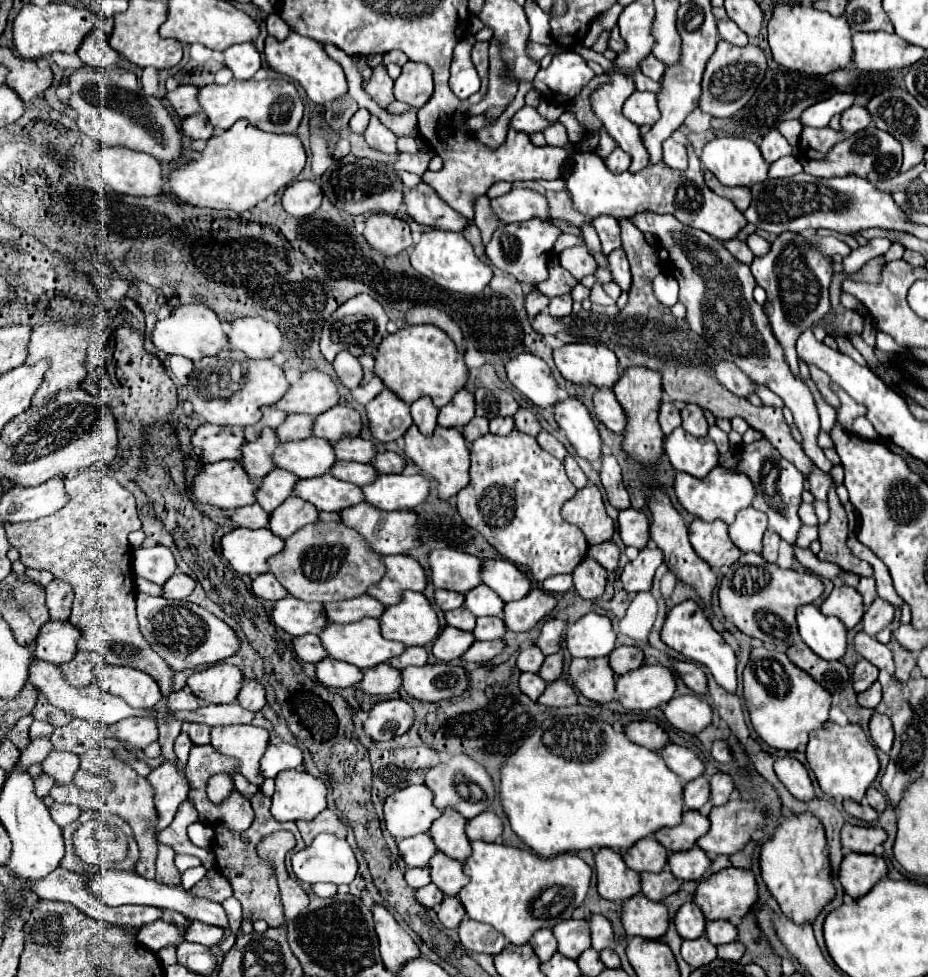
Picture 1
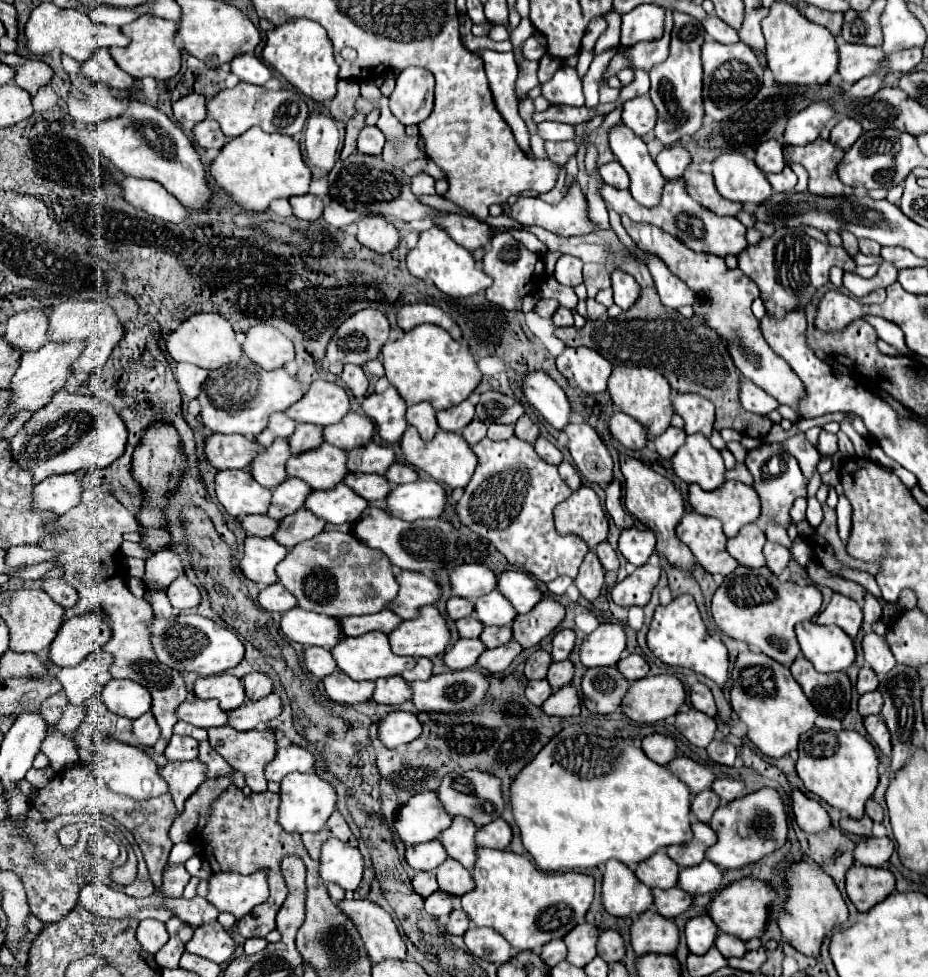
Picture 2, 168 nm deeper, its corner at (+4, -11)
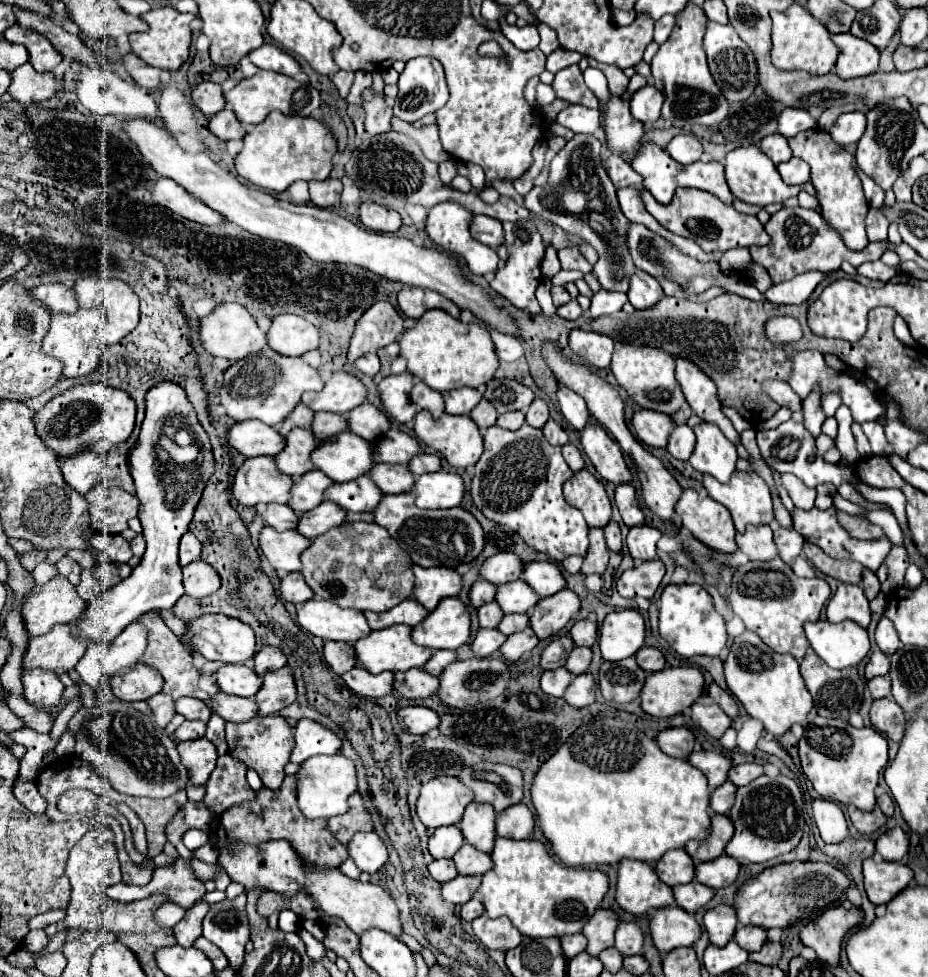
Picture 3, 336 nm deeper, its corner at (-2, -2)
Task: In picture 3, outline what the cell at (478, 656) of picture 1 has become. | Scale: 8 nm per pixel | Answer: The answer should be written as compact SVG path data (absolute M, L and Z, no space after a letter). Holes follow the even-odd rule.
M526 628L526 630L518 632L518 634L508 636L508 640L502 644L500 652L504 654L504 658L506 658L508 662L516 662L522 654L534 650L538 642L540 642L540 640L538 640L538 636L532 632L532 628Z

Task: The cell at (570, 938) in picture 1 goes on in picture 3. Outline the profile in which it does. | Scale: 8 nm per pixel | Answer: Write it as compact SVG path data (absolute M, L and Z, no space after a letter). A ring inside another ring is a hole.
M596 910L582 930L582 934L588 938L586 952L592 956L598 956L602 950L614 946L614 932L618 924L620 924L620 918L616 912Z

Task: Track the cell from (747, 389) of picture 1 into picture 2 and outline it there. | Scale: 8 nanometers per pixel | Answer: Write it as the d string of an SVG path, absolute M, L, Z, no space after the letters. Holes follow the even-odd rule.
M750 379L740 381L740 403L750 413L770 413L778 409L778 401L770 397L766 391L762 391L758 385L754 385Z

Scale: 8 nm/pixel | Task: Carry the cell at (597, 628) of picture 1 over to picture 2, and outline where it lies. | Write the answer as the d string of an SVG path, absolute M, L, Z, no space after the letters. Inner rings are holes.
M602 623L584 637L578 653L584 667L616 665L626 647L626 633L618 623Z

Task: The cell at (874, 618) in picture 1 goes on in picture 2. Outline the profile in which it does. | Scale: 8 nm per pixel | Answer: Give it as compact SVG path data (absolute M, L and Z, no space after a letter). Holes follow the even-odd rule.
M866 593L866 597L864 597L864 609L862 611L864 611L864 623L866 623L866 627L870 627L870 625L874 625L876 621L882 619L882 605L870 593Z

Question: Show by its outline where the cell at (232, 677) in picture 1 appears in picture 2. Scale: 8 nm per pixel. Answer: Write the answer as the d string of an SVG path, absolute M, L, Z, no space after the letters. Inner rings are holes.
M228 673L198 677L194 683L194 695L198 699L218 699L222 711L236 709L246 701L242 681Z

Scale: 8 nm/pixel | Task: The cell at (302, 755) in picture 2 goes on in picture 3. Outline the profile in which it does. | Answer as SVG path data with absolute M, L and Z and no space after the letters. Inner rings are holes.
M304 718L296 726L296 746L292 752L292 762L302 764L316 754L336 754L340 746L342 740L338 734L314 720Z

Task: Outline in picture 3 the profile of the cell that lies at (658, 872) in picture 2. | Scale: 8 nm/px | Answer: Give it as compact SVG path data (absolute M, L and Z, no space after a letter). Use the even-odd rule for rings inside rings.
M676 850L676 852L666 852L664 860L660 860L654 866L658 878L668 884L668 886L678 886L678 884L688 884L696 876L696 864L688 856L686 850Z

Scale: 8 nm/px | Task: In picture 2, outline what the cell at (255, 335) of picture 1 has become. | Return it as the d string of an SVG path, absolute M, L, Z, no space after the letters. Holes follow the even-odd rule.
M260 323L246 333L242 343L244 355L260 365L262 369L278 369L284 363L294 359L294 345L288 337L284 337L278 329Z

